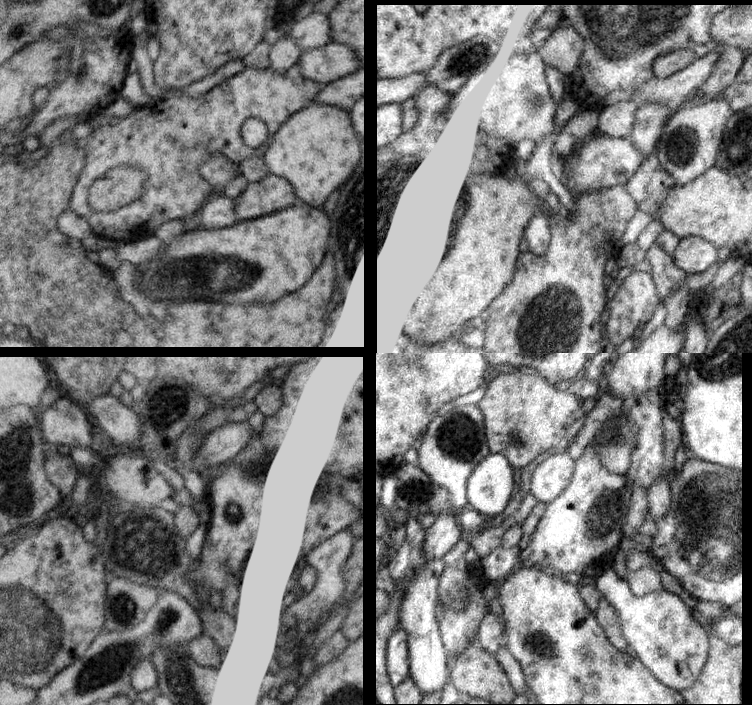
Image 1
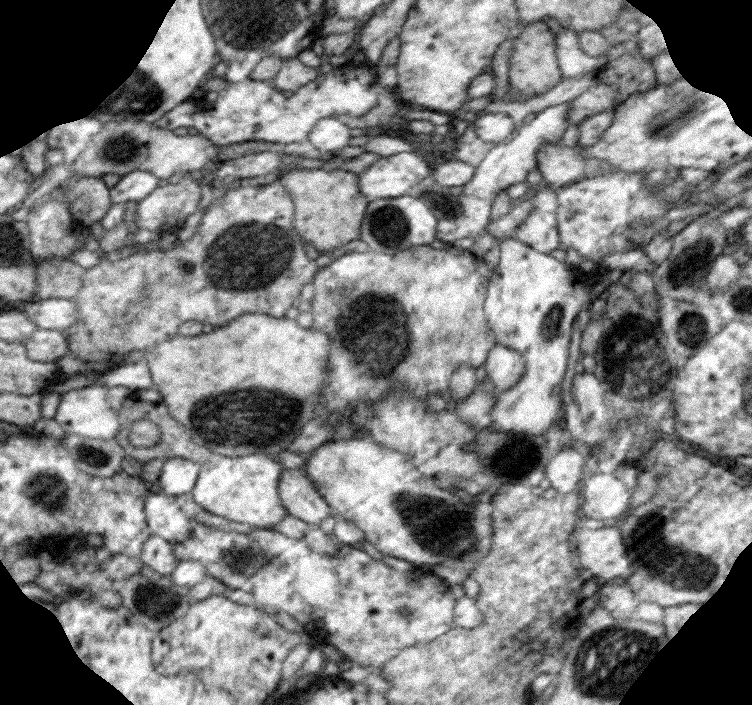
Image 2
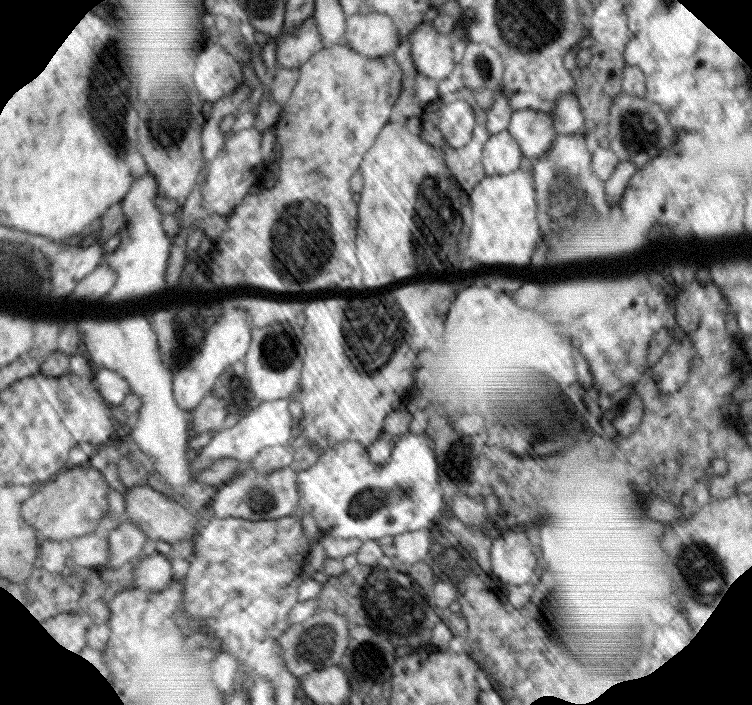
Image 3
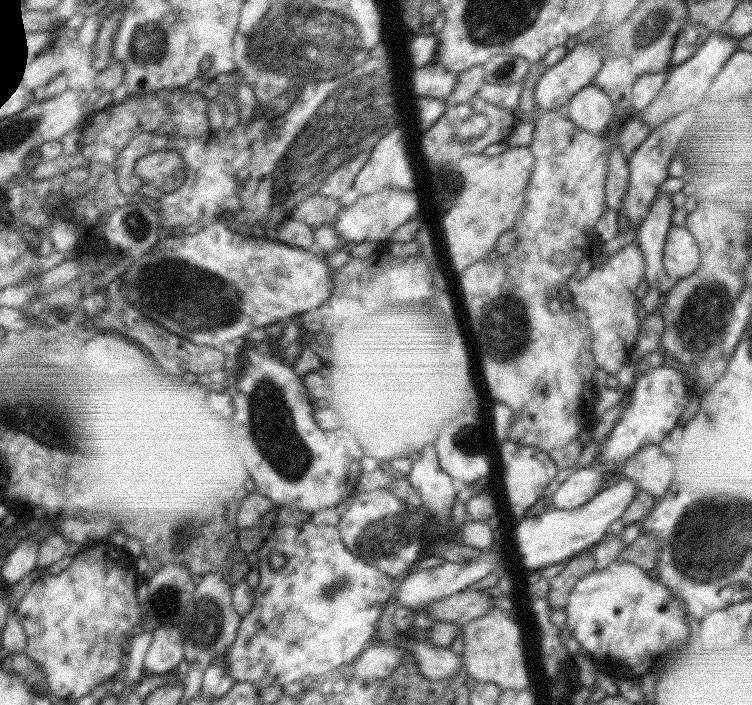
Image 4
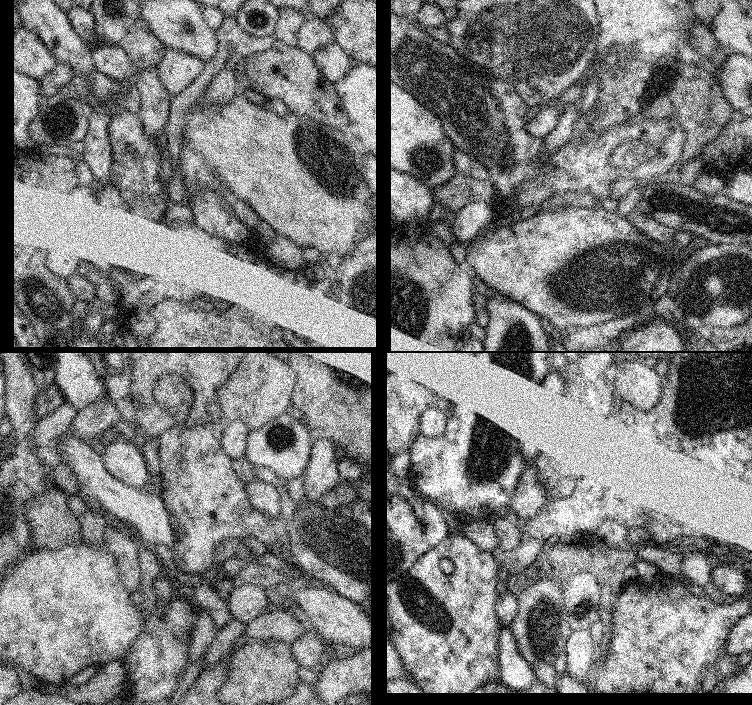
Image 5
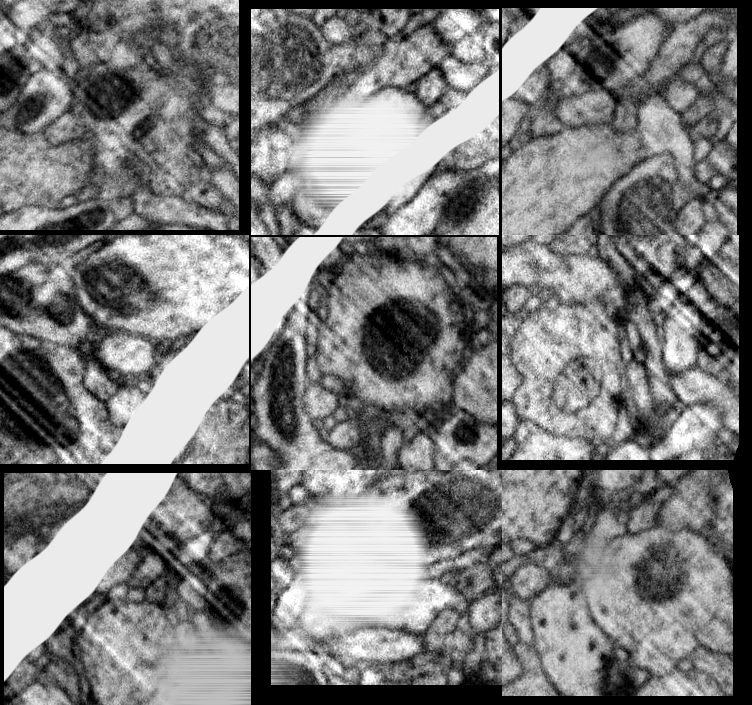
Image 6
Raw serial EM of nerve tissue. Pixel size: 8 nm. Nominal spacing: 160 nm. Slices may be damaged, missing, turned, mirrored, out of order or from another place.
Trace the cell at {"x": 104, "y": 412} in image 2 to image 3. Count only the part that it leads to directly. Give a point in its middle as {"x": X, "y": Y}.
{"x": 431, "y": 52}

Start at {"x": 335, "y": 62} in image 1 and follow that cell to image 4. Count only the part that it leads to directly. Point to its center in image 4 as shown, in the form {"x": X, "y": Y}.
{"x": 430, "y": 82}

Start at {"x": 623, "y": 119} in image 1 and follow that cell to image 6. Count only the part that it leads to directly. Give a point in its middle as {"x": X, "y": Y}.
{"x": 592, "y": 108}

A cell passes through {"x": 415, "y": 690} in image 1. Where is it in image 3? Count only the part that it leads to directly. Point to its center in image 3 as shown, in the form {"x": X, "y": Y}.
{"x": 125, "y": 543}

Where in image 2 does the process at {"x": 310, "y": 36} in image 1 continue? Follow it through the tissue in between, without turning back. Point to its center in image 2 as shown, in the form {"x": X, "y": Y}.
{"x": 158, "y": 553}

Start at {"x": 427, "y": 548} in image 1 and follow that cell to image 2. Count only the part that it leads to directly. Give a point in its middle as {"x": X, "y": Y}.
{"x": 453, "y": 172}

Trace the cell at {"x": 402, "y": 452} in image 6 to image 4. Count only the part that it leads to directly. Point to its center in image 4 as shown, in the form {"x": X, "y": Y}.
{"x": 429, "y": 478}

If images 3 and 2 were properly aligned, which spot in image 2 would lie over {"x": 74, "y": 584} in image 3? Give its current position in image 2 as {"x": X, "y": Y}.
{"x": 612, "y": 61}

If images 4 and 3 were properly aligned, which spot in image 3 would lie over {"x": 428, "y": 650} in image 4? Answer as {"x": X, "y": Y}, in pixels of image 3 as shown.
{"x": 124, "y": 549}

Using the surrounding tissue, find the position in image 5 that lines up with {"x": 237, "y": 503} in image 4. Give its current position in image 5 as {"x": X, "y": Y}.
{"x": 531, "y": 531}

